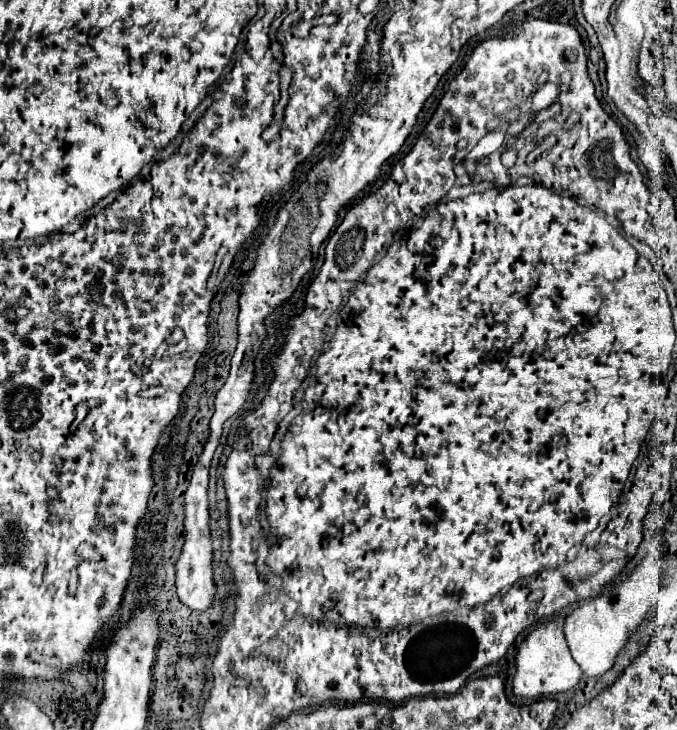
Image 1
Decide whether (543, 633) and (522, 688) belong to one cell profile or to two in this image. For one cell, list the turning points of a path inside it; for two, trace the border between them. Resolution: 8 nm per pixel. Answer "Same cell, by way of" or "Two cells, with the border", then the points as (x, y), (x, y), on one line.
Same cell, by way of (527, 690)

